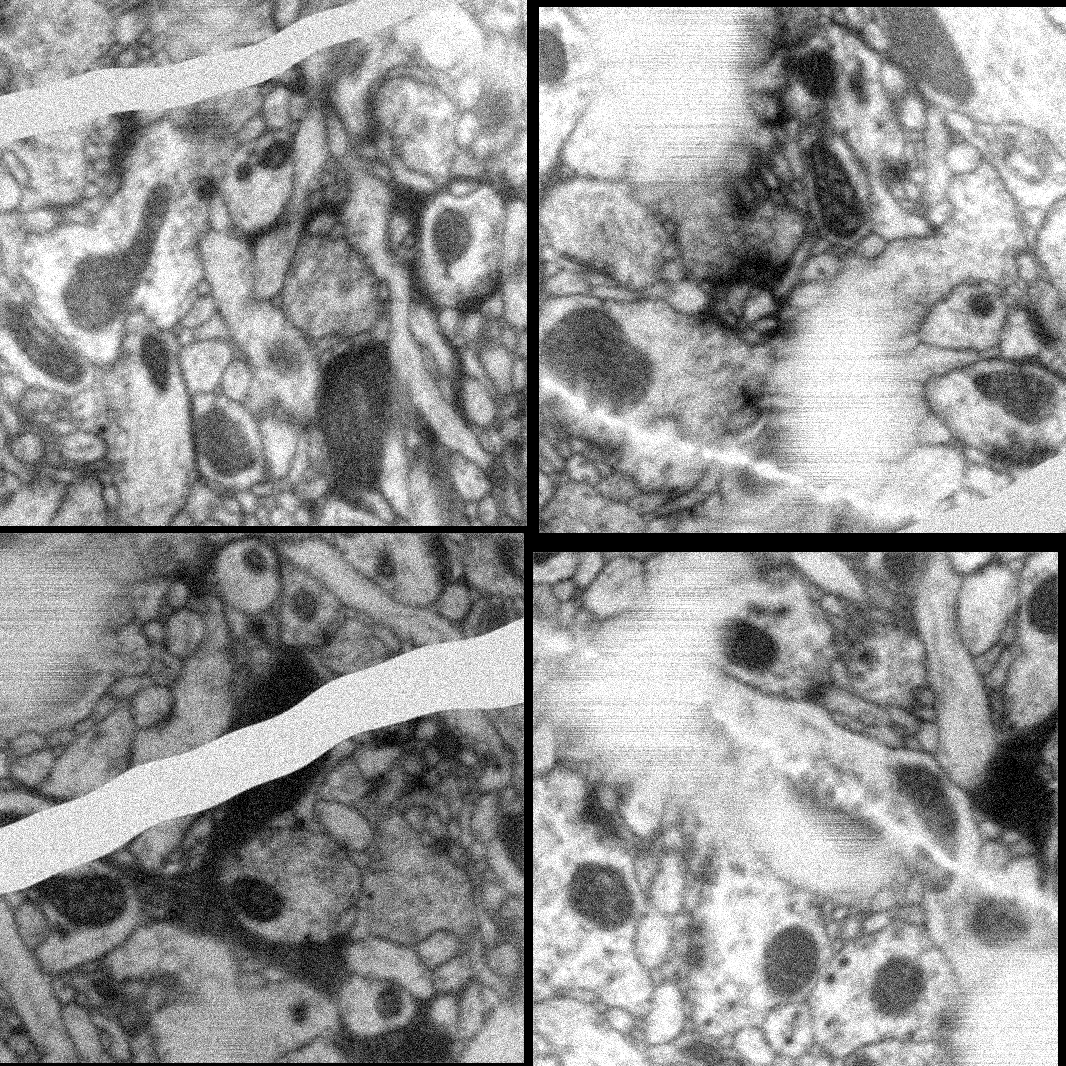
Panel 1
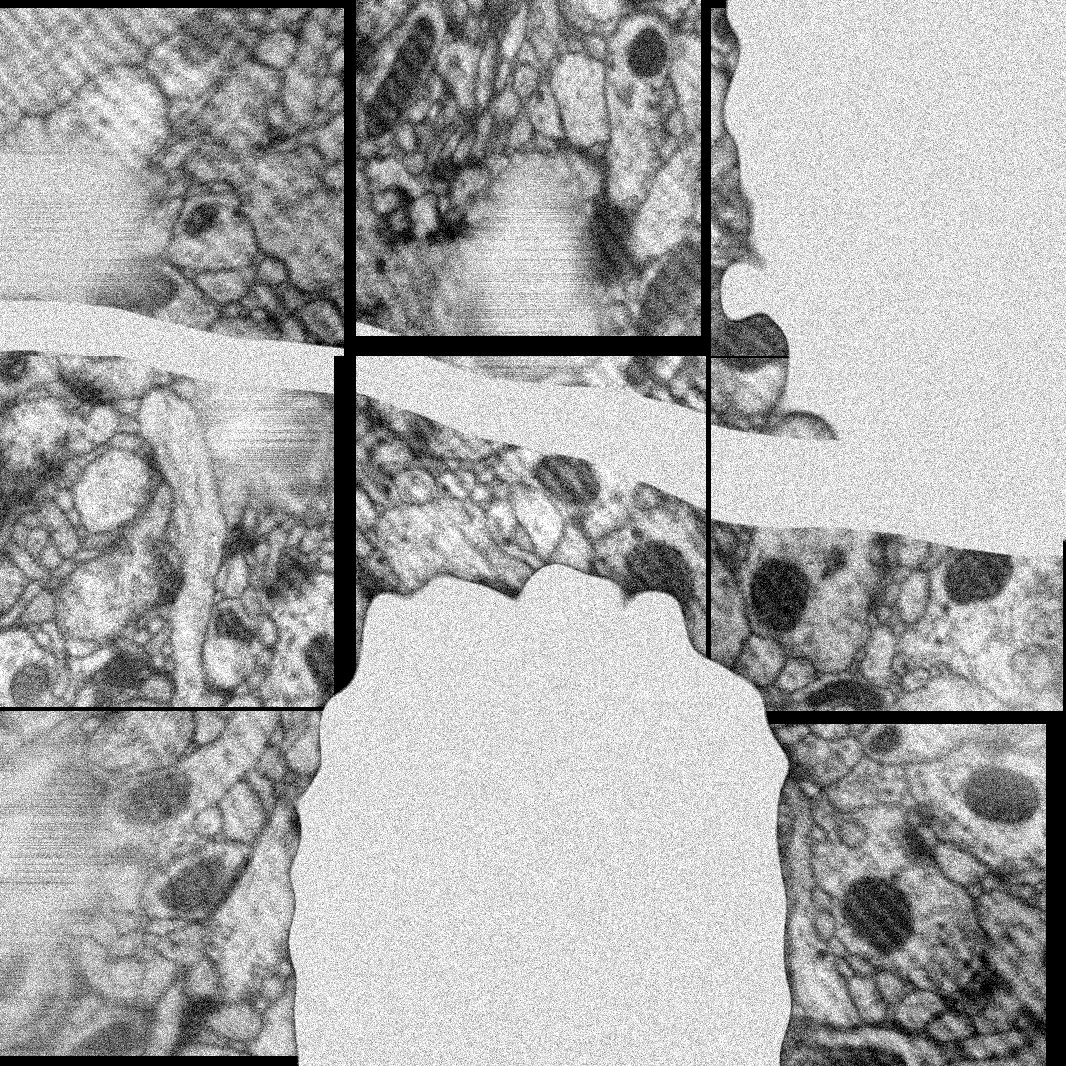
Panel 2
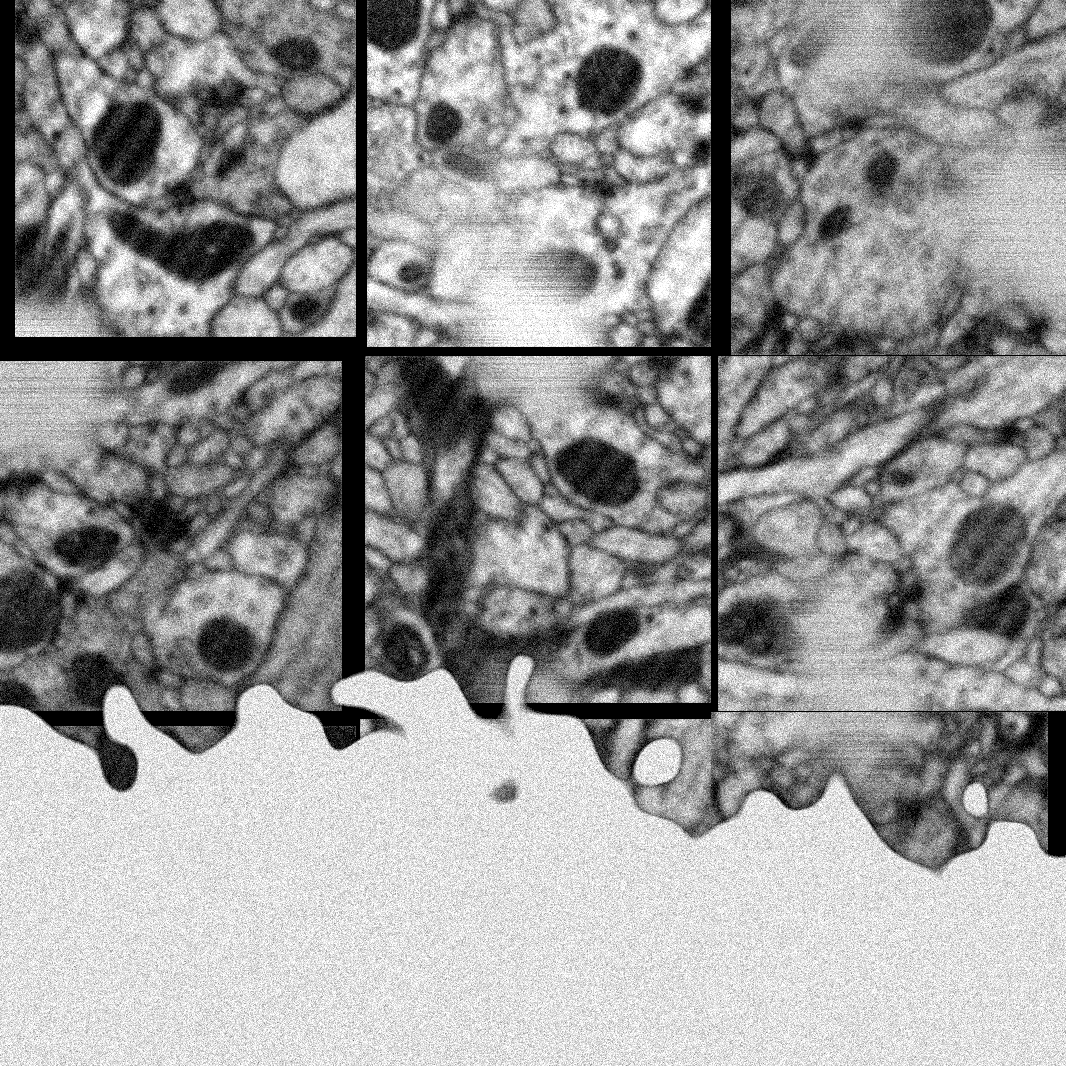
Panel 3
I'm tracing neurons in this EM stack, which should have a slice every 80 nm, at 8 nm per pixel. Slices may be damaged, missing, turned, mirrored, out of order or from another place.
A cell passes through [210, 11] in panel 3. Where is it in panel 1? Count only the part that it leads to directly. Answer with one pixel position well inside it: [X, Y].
[618, 588]

